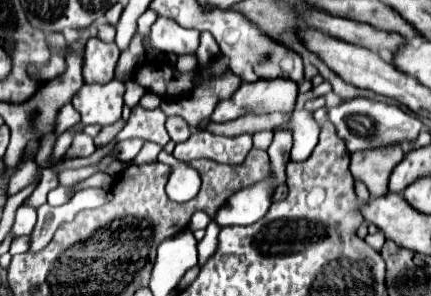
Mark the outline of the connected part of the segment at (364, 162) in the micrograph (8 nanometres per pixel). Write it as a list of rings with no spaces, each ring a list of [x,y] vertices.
[[[399,145],[355,151],[351,153],[351,173],[367,185],[371,195],[383,195],[387,191],[387,179],[401,159],[403,151]]]

